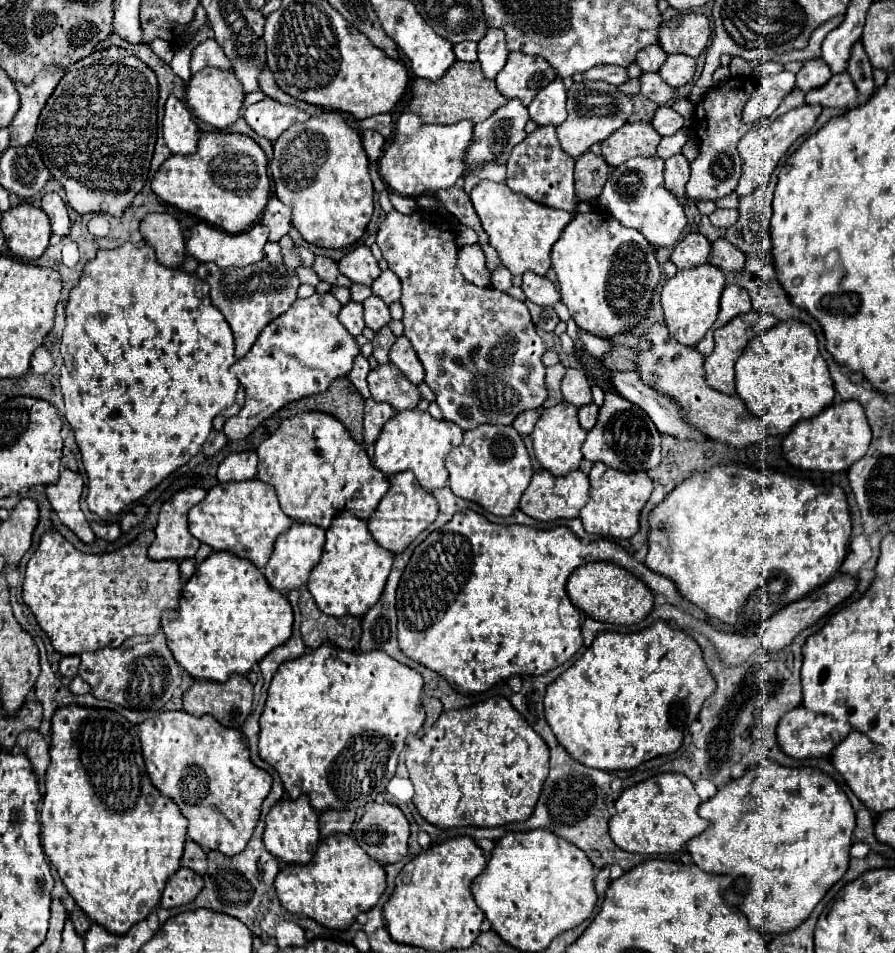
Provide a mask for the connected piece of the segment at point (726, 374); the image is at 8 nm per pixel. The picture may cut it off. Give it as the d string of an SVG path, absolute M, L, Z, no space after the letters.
M756 309L744 313L744 315L738 315L734 317L730 323L726 323L724 327L716 329L714 331L714 341L716 341L716 347L714 351L704 359L704 371L706 371L706 381L712 389L724 393L724 395L736 395L734 391L734 363L736 359L742 355L744 347L748 345L748 341L752 337L758 335L756 331L756 325L758 325L758 319L760 319L760 313Z

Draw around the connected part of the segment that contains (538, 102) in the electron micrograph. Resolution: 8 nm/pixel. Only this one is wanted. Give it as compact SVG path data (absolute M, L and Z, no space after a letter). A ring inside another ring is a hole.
M562 79L548 83L528 107L530 119L538 125L560 125L566 119L566 87Z

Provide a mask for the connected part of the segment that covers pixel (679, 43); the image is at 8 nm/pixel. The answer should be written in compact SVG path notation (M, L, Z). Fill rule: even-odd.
M688 13L664 21L658 29L658 43L666 53L684 53L698 57L710 39L710 25L704 15Z

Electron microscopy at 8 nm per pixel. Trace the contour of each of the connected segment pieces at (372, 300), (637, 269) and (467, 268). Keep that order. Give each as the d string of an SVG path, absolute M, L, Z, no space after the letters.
M370 295L362 305L364 305L366 327L370 327L372 331L378 331L382 325L386 325L392 319L388 305L378 295Z
M592 209L586 213L576 213L576 217L566 225L560 239L552 247L552 269L556 271L562 303L570 309L576 325L590 331L596 337L614 337L626 329L632 329L636 323L646 317L652 291L660 279L660 267L652 245L646 237L630 227L620 225L604 209Z
M466 245L458 249L456 255L456 267L464 275L466 281L478 285L478 287L490 287L490 275L486 273L486 261L484 253L478 245Z

